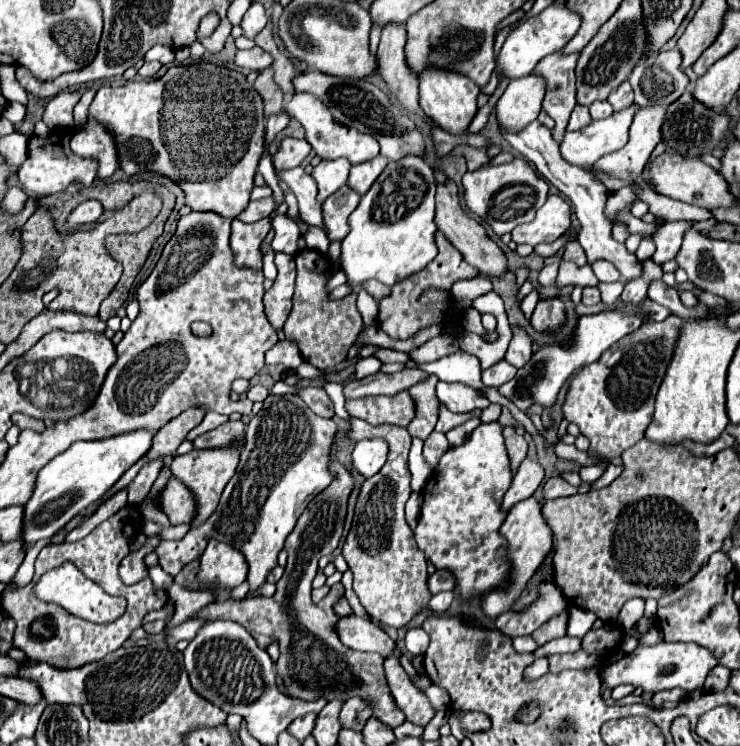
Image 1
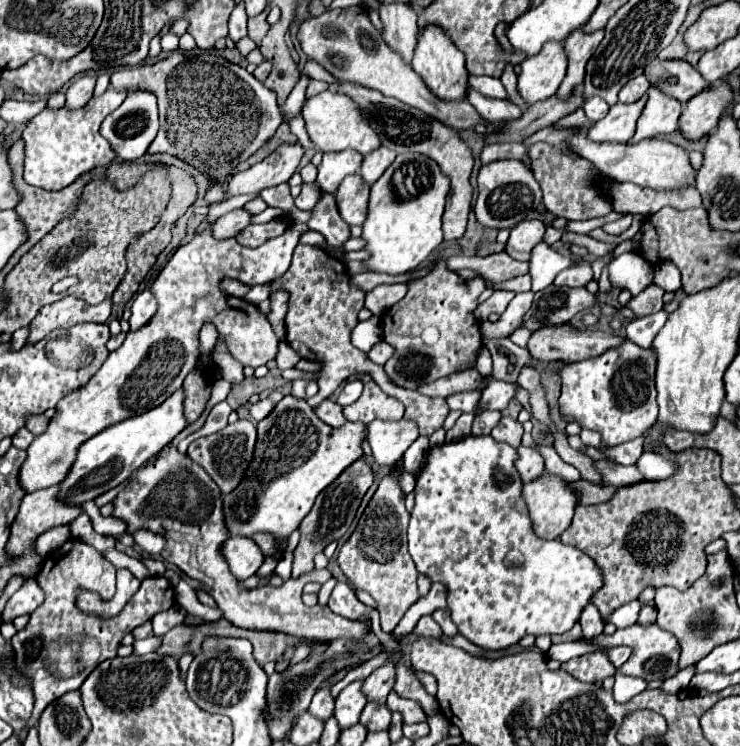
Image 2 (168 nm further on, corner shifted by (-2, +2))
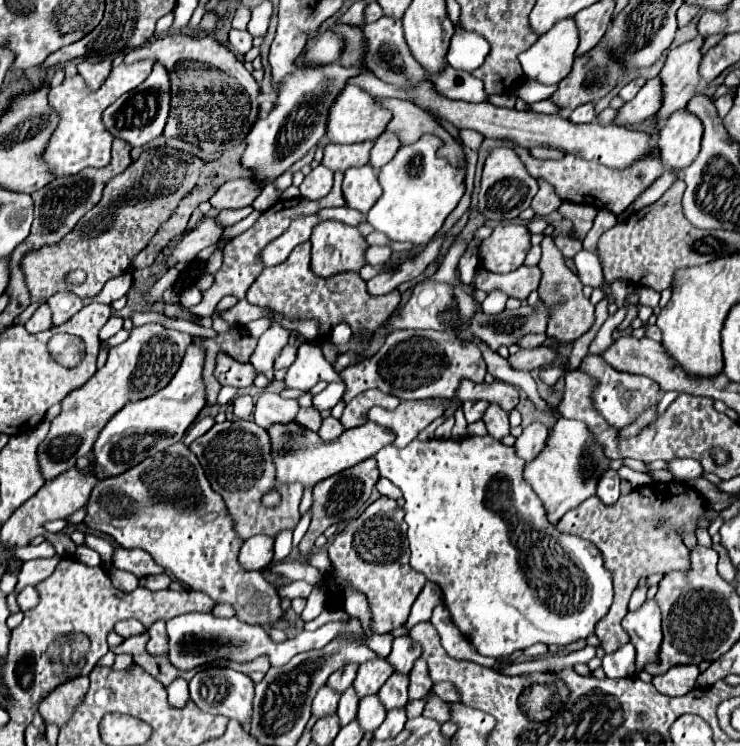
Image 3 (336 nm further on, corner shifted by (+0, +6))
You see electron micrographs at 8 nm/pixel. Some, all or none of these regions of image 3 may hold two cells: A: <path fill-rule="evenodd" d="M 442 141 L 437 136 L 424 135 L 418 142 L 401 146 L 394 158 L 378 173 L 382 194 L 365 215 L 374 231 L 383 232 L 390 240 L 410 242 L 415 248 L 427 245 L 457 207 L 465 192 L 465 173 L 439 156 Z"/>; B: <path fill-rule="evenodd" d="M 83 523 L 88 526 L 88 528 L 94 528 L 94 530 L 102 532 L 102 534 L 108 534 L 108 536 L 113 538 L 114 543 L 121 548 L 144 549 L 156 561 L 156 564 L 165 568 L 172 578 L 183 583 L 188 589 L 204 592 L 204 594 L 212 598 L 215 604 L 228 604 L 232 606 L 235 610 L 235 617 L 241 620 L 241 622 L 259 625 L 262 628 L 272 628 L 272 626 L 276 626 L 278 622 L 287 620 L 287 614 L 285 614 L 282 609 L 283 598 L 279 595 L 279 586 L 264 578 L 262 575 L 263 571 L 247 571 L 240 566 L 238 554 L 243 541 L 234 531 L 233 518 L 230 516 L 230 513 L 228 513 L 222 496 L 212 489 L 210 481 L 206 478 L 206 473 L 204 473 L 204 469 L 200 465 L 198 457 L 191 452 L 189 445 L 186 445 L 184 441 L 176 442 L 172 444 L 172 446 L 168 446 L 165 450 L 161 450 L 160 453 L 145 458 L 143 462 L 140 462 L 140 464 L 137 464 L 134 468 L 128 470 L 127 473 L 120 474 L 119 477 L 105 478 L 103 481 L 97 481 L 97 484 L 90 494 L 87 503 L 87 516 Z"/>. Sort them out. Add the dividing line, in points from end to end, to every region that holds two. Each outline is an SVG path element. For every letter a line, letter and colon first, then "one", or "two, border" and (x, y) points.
A: one
B: one

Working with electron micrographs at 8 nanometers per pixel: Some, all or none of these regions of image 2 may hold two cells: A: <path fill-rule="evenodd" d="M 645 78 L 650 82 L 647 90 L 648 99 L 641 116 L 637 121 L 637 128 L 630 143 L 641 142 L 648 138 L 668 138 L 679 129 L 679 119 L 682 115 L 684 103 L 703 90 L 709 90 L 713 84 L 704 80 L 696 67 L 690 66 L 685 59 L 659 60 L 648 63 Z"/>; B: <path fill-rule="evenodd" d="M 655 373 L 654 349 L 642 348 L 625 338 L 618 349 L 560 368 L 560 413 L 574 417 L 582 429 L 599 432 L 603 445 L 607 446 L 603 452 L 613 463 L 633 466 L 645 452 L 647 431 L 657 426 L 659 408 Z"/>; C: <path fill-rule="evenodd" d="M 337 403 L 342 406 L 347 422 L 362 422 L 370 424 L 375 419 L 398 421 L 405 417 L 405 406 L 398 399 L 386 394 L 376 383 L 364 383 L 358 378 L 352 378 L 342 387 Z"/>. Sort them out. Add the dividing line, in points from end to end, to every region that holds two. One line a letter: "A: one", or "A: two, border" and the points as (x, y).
A: two, border (650, 85), (674, 96), (683, 104)
B: two, border (644, 435), (638, 435), (628, 441), (607, 447)
C: two, border (363, 384), (360, 395), (343, 409)

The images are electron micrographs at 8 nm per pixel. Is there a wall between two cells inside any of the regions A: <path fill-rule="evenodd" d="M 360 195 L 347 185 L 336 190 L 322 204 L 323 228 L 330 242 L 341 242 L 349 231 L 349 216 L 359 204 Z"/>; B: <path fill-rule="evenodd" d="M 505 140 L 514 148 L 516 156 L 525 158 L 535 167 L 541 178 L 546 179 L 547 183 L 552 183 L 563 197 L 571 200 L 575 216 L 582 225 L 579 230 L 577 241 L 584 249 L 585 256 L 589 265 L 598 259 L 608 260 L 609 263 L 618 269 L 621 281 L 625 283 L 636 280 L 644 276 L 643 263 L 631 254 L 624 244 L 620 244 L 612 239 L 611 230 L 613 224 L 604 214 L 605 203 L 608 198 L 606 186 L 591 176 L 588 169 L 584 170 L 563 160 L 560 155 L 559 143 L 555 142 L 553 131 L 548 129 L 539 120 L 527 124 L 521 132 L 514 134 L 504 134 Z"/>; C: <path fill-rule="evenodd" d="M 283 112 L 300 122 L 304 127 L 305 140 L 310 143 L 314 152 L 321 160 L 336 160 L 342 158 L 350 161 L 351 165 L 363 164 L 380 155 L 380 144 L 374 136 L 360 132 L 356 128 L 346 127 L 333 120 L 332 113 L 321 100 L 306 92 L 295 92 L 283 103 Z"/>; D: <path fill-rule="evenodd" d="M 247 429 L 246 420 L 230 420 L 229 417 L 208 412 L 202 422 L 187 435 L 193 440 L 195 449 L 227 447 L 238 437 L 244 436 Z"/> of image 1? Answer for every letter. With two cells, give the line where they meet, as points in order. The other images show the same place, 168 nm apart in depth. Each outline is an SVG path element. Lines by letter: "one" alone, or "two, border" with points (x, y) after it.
A: one
B: one
C: one
D: two, border (229, 419), (201, 433), (193, 441)

